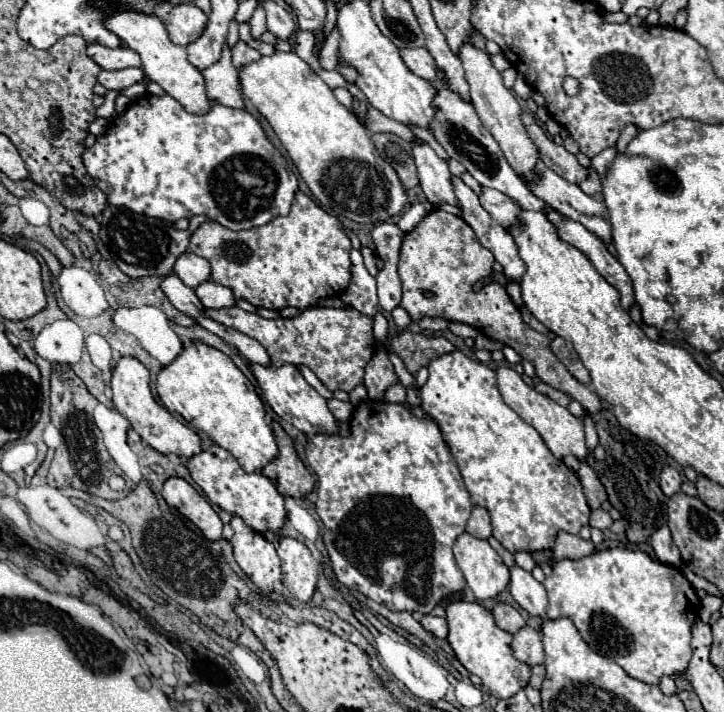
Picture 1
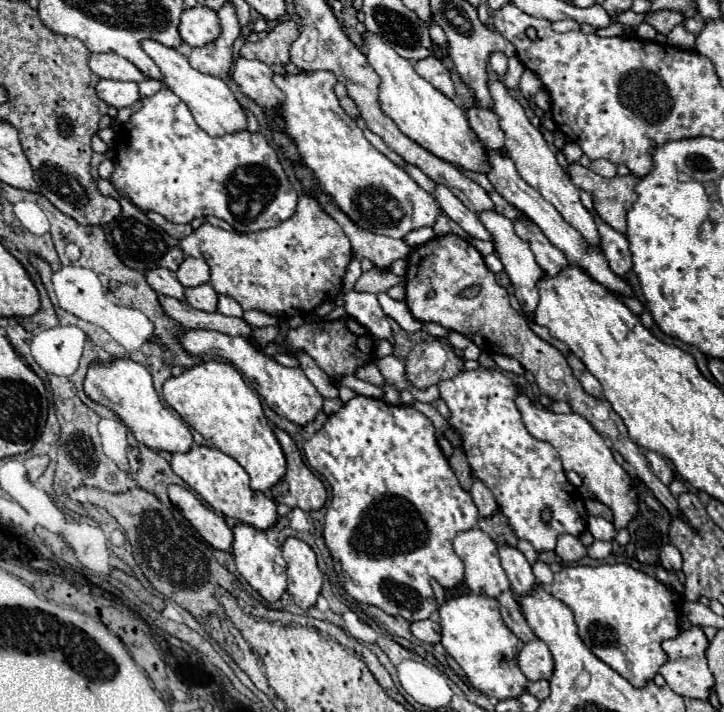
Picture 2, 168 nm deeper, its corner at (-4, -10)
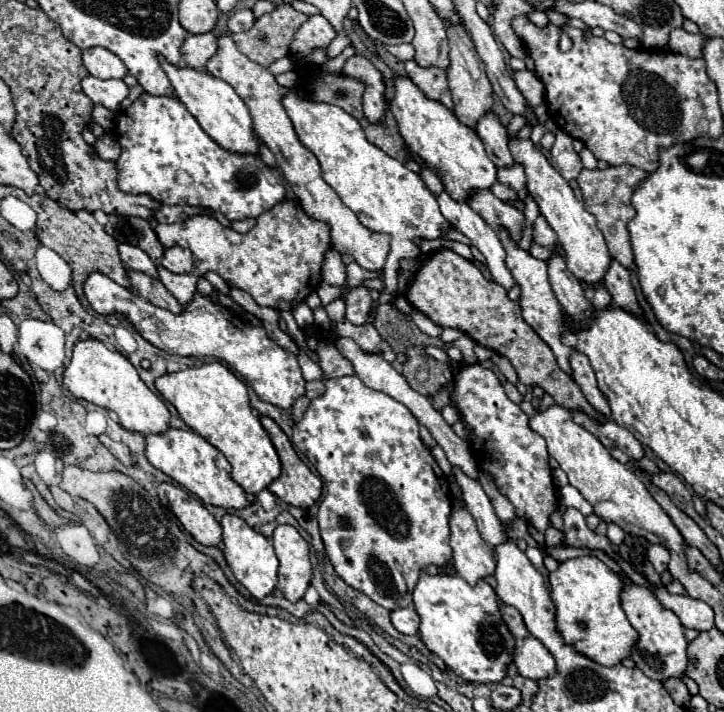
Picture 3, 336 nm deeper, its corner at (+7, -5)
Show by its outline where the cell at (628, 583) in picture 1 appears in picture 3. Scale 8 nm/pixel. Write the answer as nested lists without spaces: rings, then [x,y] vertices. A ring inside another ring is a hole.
[[[596,555],[568,559],[550,573],[550,587],[552,601],[556,605],[556,629],[566,645],[606,667],[630,657],[630,649],[636,645],[638,633],[622,611],[622,581],[606,563]]]

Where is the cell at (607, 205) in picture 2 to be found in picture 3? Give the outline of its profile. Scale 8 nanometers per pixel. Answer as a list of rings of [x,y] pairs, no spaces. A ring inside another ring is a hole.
[[[620,165],[620,167],[608,167],[608,169],[582,169],[582,173],[578,175],[578,185],[584,197],[584,209],[590,211],[596,219],[598,219],[598,229],[602,231],[610,255],[626,269],[634,269],[634,255],[632,255],[632,245],[630,245],[630,235],[628,235],[628,221],[632,219],[632,215],[636,215],[634,207],[630,205],[632,199],[632,191],[648,177],[646,171],[640,171],[638,167],[628,167],[628,165]]]

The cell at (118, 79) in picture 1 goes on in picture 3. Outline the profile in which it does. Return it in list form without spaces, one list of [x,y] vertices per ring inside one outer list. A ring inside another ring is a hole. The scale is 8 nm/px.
[[[88,75],[82,79],[82,91],[96,103],[112,113],[120,109],[120,103],[128,97],[128,87],[122,79],[98,79]]]

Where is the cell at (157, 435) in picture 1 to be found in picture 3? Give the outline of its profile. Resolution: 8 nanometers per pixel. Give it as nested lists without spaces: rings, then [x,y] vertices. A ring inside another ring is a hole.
[[[84,339],[74,345],[70,365],[64,369],[64,385],[74,397],[114,411],[118,415],[120,425],[128,431],[148,435],[162,433],[168,429],[170,411],[164,401],[146,387],[146,383],[138,377],[136,367],[124,355],[114,349],[108,349],[98,339]]]

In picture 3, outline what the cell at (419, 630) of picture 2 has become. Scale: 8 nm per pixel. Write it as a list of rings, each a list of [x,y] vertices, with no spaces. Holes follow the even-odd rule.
[[[414,607],[394,609],[394,611],[390,611],[390,619],[392,619],[392,625],[394,625],[394,629],[396,629],[398,633],[418,635],[420,617],[418,617],[418,613],[414,611]]]

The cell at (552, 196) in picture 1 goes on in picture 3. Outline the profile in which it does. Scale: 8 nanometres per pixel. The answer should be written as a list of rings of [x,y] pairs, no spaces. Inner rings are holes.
[[[612,261],[606,277],[604,277],[604,285],[608,289],[608,293],[612,295],[612,303],[610,307],[614,309],[624,309],[632,315],[644,315],[642,307],[638,305],[638,299],[636,299],[636,293],[632,289],[632,283],[630,283],[630,273],[628,269],[624,269],[618,261]]]

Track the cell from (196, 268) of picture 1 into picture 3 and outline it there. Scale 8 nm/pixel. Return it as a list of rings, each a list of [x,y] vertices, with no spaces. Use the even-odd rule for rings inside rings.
[[[174,245],[174,247],[164,249],[160,265],[164,265],[172,273],[190,273],[194,267],[194,259],[188,249]]]

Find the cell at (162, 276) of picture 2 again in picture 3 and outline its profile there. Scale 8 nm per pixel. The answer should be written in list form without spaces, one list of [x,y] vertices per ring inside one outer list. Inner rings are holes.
[[[120,243],[118,251],[120,251],[120,259],[122,259],[124,267],[134,269],[134,271],[142,271],[150,277],[158,277],[156,263],[148,255],[144,255],[144,251],[140,251],[140,247],[132,247],[130,243]]]

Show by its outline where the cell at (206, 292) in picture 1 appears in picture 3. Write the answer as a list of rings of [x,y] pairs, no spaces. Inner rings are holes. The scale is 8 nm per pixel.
[[[158,265],[158,279],[164,283],[164,287],[176,297],[178,303],[188,303],[194,295],[196,295],[196,275],[192,273],[184,273],[184,275],[178,275],[178,273],[172,273],[168,271],[166,267]]]

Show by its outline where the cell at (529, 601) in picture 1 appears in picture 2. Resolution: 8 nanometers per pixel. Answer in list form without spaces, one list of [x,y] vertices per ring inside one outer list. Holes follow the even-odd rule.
[[[503,546],[499,548],[499,556],[501,556],[501,566],[511,582],[513,594],[517,598],[529,596],[535,590],[535,576],[531,572],[529,562],[523,558],[523,554],[517,548]]]

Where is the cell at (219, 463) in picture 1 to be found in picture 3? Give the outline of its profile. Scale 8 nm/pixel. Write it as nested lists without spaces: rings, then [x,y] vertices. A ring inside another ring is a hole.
[[[170,427],[164,433],[146,435],[146,457],[156,469],[198,495],[206,505],[218,505],[224,509],[242,509],[248,505],[244,489],[230,477],[232,467],[226,457],[194,431]]]

